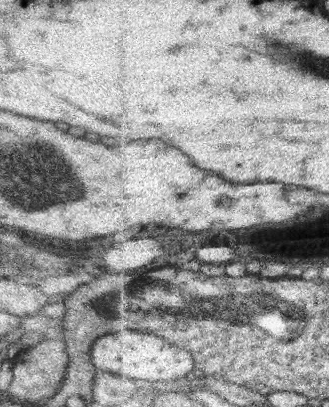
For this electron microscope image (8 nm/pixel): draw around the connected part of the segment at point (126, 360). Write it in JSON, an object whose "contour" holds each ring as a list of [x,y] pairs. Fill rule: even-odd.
{"contour":[[[114,332],[99,336],[92,343],[90,360],[96,372],[106,370],[114,376],[130,376],[136,378],[136,383],[141,387],[147,380],[178,380],[190,374],[196,368],[195,359],[190,352],[178,350],[172,344],[168,344],[164,338],[158,338],[154,334],[138,332]]]}

